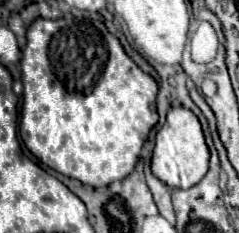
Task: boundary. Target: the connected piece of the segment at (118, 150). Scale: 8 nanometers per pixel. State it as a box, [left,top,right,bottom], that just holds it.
[20,17,158,187]

